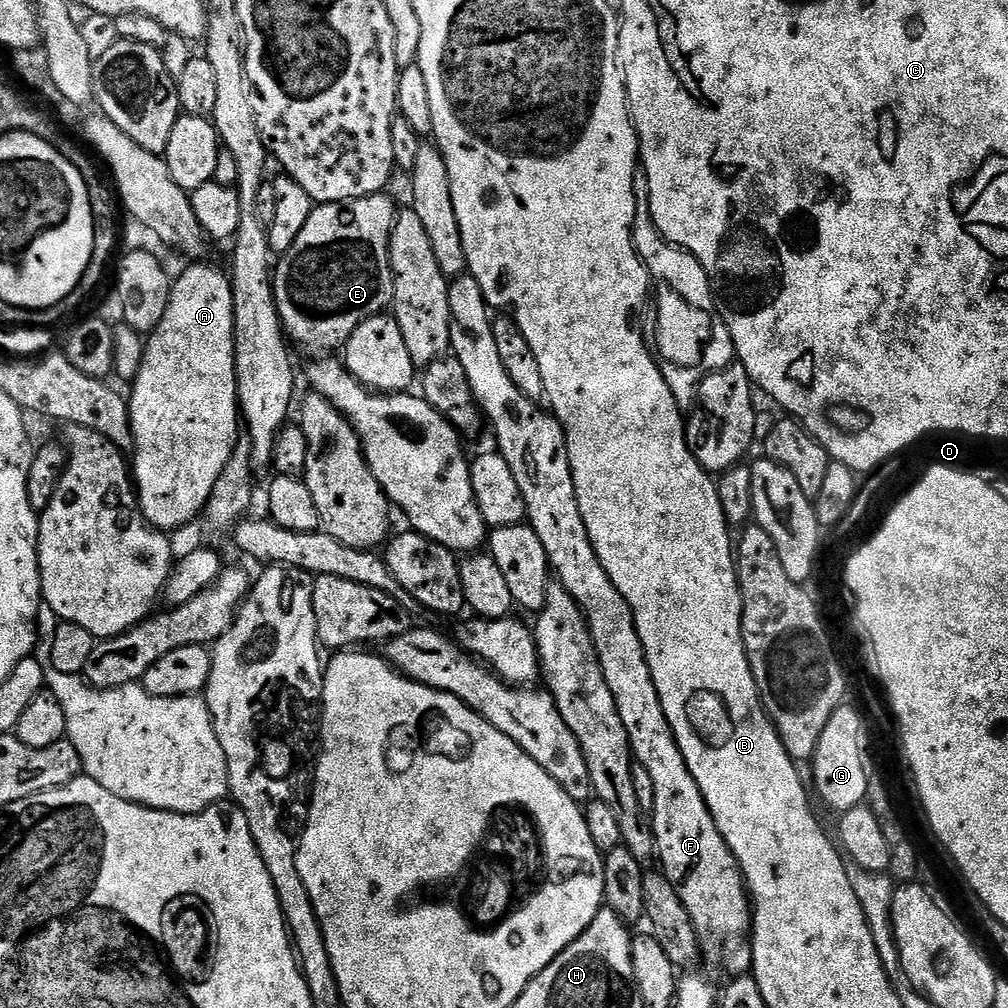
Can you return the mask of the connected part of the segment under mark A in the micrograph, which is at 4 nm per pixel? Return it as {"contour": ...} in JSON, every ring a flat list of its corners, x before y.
{"contour":[[196,262,193,268,188,268,180,277,175,277,172,280,172,293,168,299,168,305,166,306,166,314,162,318,162,322,158,325,146,340,144,346,144,361,135,380,131,381,130,388,132,388,132,396,128,400,128,413,132,419,132,441,134,443,134,449,136,448,136,464,134,460,134,488,138,493,138,503,140,505,140,510,143,519,147,523,151,524,153,528,157,530,169,530,168,528,180,528,183,524,188,524,192,519,199,517,203,513,204,508,207,506,207,500,210,498,211,491,214,490,214,484,218,482,219,475,222,474,223,470,226,468,227,463,230,462,232,451,234,451,236,446,237,437,240,436,242,432,242,413,238,407,238,401,236,399,236,339,234,338,234,298,232,297,232,281,227,275,224,276,216,268,211,268,210,265,204,264,208,262]]}

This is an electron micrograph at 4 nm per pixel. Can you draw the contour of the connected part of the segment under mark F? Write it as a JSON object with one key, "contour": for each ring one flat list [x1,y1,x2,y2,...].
{"contour":[[470,274,455,277,449,283,450,314,452,315,452,347,456,360,462,362,466,369,466,378,470,381,471,392,484,413,490,428,496,431,496,444,500,455,510,462,510,470,514,470,514,478,518,482,518,490,522,490,522,498,526,502,528,511,526,520,542,538,542,546,546,546,546,554,551,571,555,579,571,594,574,602,584,611,588,619,588,629,592,634,592,641,602,666,602,674,606,678,606,686,614,694,614,702,618,706,618,714,622,714,622,726,626,726,626,734,630,738,630,746,635,763,650,774,650,782,654,782,654,806,650,809,652,829,656,839,659,867,678,890,678,898,682,898,682,906,686,906,686,914,694,922,696,932,700,936,700,947,705,953,715,948,723,949,729,942,735,941,735,936,749,935,752,926,752,902,748,885,744,883,744,873,740,870,740,863,734,858,730,846,722,838,706,802,702,798,702,790,698,782,694,782,694,774,690,774,690,766,686,766,686,758,672,732,670,722,662,710,662,702,658,698,658,690,654,686,654,678,650,674,650,666,644,657,642,638,638,638,638,630,634,622,634,614,618,594,618,586,610,582,610,574,602,566,594,546,590,542,590,534,586,530,586,522,582,522,582,510,578,506,578,498,574,490,574,478,570,466,568,453,568,439,560,421,551,411,540,409,541,405,535,400,526,398,511,381,499,357,498,346,495,345,493,332,493,317,485,296,482,294,478,282]]}

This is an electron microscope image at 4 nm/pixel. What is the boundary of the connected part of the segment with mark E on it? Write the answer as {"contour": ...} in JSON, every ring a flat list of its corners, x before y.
{"contour":[[388,194,343,204,316,204,298,242,283,253,284,261,275,265,280,323,287,339,295,347,305,348,309,357,339,353,358,326,393,307,396,279,392,276,390,238,397,215,398,207]]}

